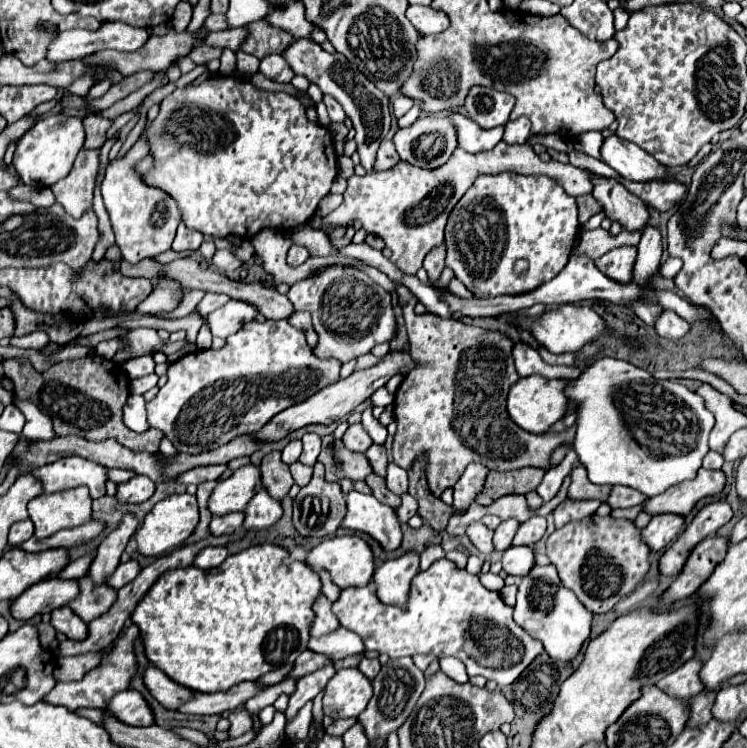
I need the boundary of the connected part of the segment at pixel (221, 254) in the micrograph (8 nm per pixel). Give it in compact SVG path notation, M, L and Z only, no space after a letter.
M225 249L215 251L215 255L213 255L213 263L215 263L221 271L233 271L233 269L241 267L241 261L239 261L233 253L229 253L229 251L225 251Z

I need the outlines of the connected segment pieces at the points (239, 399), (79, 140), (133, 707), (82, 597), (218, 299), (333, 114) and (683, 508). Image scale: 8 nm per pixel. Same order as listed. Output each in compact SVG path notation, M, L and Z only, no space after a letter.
M251 321L229 335L221 349L193 351L171 363L167 369L167 383L159 389L157 397L147 403L147 423L149 427L163 431L179 453L195 455L213 451L217 445L225 445L239 435L259 431L279 411L305 401L325 385L335 383L335 369L341 369L341 361L333 361L333 357L329 357L329 361L313 357L313 349L307 345L305 335L287 321Z
M51 113L41 117L33 129L29 129L17 143L13 155L13 167L19 171L23 183L27 185L53 185L67 177L77 153L85 143L85 127L81 117L69 117L65 113Z
M125 689L119 691L117 697L111 699L111 703L107 705L107 709L123 723L127 725L135 725L135 727L147 727L155 723L153 711L149 707L149 703L145 701L145 697L135 691L135 689Z
M81 577L81 593L75 601L69 603L69 607L85 621L93 621L95 617L101 617L103 613L107 613L113 605L113 601L117 601L117 589L111 587L95 587L93 581L89 577Z
M207 293L197 304L195 310L205 317L209 313L225 305L231 298L225 294Z
M325 95L325 97L323 97L323 103L325 103L327 109L329 109L329 117L331 117L331 121L345 121L345 111L341 109L341 105L339 105L333 97Z
M699 469L697 477L689 481L681 481L681 485L673 485L673 489L667 489L665 493L651 497L645 505L645 511L651 515L655 513L679 513L689 515L691 509L697 505L697 501L705 497L719 495L725 487L725 473L721 469Z

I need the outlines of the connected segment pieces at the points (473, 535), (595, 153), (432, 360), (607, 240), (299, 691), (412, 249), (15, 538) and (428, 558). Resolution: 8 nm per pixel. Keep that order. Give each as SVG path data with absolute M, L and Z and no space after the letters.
M477 521L477 523L469 525L467 535L481 553L485 553L485 555L493 553L493 529L489 529L481 521Z
M587 131L587 133L581 133L575 137L573 141L573 147L581 153L587 153L595 159L601 159L599 157L599 147L601 147L601 141L603 141L603 135L599 131Z
M413 303L403 307L405 313L405 325L407 335L411 343L411 359L415 361L415 367L403 383L399 385L395 393L395 417L397 417L397 431L393 435L393 461L407 469L415 461L417 455L427 457L427 479L429 489L439 497L443 489L453 487L455 481L463 475L465 467L469 463L483 463L489 469L495 471L511 471L521 467L541 467L551 469L549 455L555 447L561 443L573 443L575 427L563 431L563 433L551 433L551 435L531 435L523 429L519 429L507 415L507 411L491 411L491 405L505 405L509 387L519 379L511 347L513 341L499 333L499 331L487 331L481 327L465 325L457 319L443 319L439 315L417 315L413 311Z
M603 227L599 229L591 229L591 231L581 231L573 253L585 253L589 259L599 259L603 253L621 247L621 245L637 245L641 241L641 233L631 233L631 231L621 231L619 235L611 235L609 231L605 231Z
M327 665L325 669L319 669L319 671L311 673L311 675L301 677L301 679L297 681L297 685L295 685L295 691L293 691L291 697L289 697L289 707L287 707L287 711L285 711L287 719L293 719L293 717L299 713L299 709L301 709L309 699L315 697L315 693L323 691L325 685L327 685L327 681L329 681L333 675L335 675L335 667L333 667L333 665Z
M499 141L493 151L489 149L485 153L465 153L461 147L457 147L453 151L453 157L449 157L449 161L441 165L441 169L417 169L407 161L399 161L393 169L387 171L373 171L363 177L351 175L347 179L347 189L343 193L345 199L341 207L325 217L315 215L308 224L314 229L322 229L329 223L345 225L351 219L359 219L369 233L379 235L393 251L391 263L397 265L403 273L415 275L423 267L425 255L433 247L443 245L443 229L447 217L455 203L463 197L463 193L473 185L475 177L483 173L497 175L503 171L521 175L547 175L573 197L593 191L591 179L583 169L553 159L543 163L529 145L509 145L505 141Z
M31 519L17 521L17 523L13 523L11 529L9 529L9 545L17 547L17 545L25 543L31 535L33 535L33 523L31 523Z
M431 545L431 547L427 547L427 549L420 554L419 571L427 570L433 561L437 561L437 559L441 559L441 557L445 557L445 551L443 551L441 545Z

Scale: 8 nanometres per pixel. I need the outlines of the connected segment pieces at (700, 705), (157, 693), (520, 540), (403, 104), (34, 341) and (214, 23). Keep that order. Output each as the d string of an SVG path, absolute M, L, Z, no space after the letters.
M699 693L693 699L689 699L689 703L691 703L691 717L687 721L687 727L695 729L695 727L707 725L713 719L713 715L711 715L713 701L715 701L715 693Z
M149 667L145 671L145 685L153 693L153 697L169 709L177 709L177 705L183 705L185 701L189 701L189 697L195 695L193 689L185 689L183 685L177 685L157 667Z
M533 515L529 521L521 523L521 527L513 539L513 545L533 545L545 535L545 529L547 529L545 517Z
M397 95L393 97L393 105L395 105L395 117L403 117L415 105L415 101L407 95Z
M35 331L27 336L24 337L12 337L10 340L10 345L19 346L24 349L35 349L41 350L49 344L50 339L48 335L43 331Z
M211 13L211 15L205 19L203 27L205 27L205 29L209 29L209 31L227 29L227 23L225 23L225 15L215 15L215 13Z

